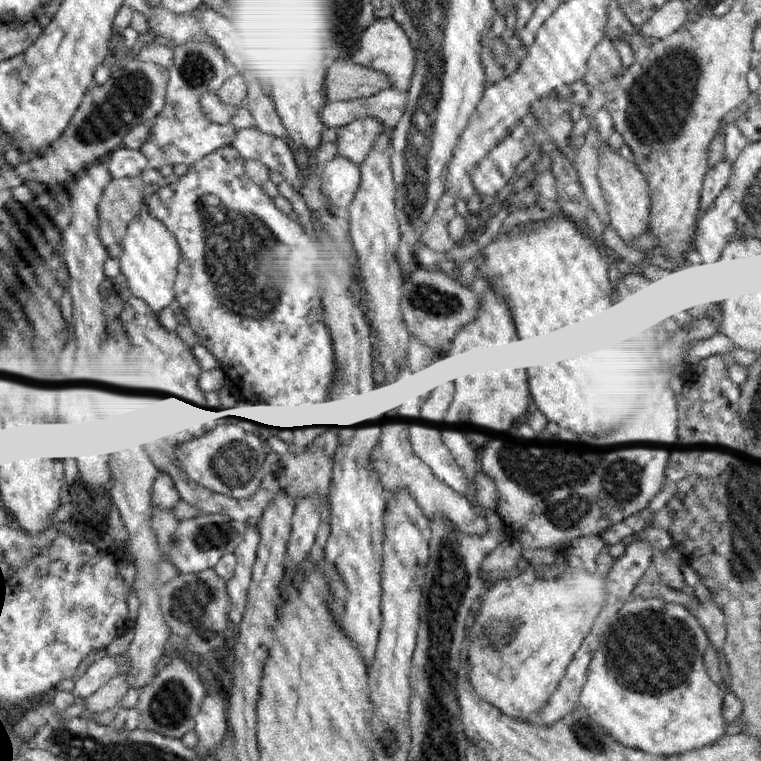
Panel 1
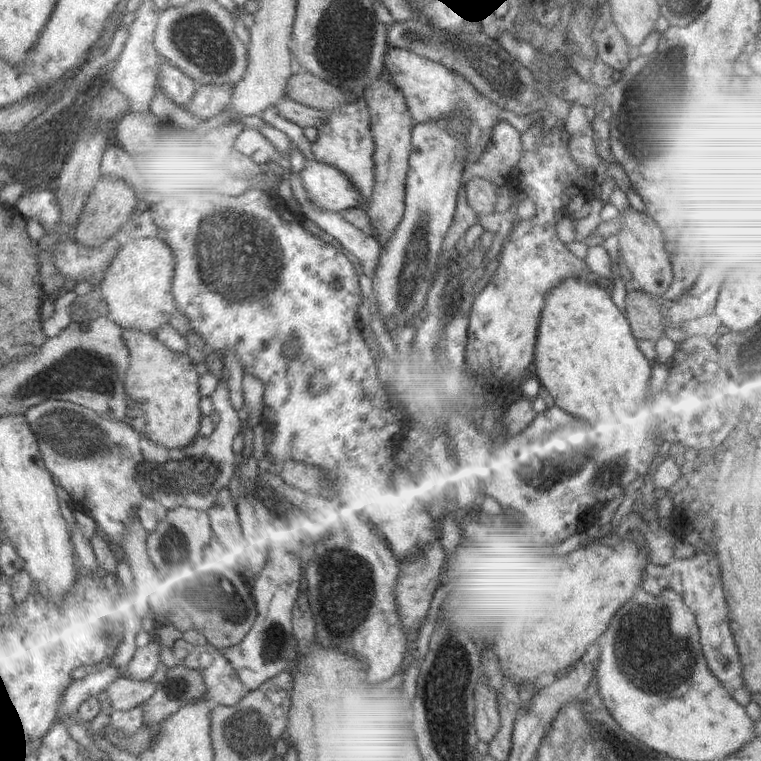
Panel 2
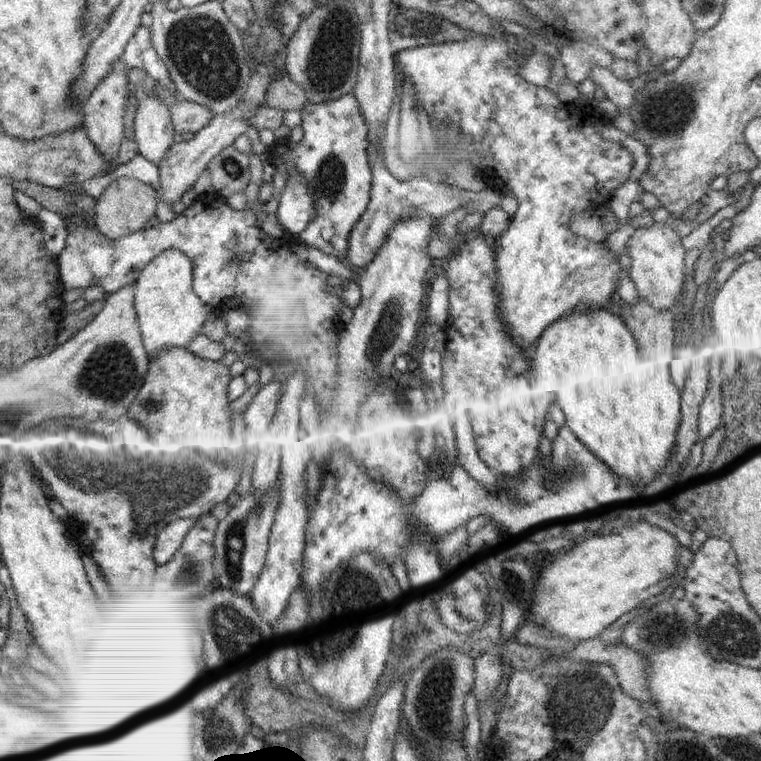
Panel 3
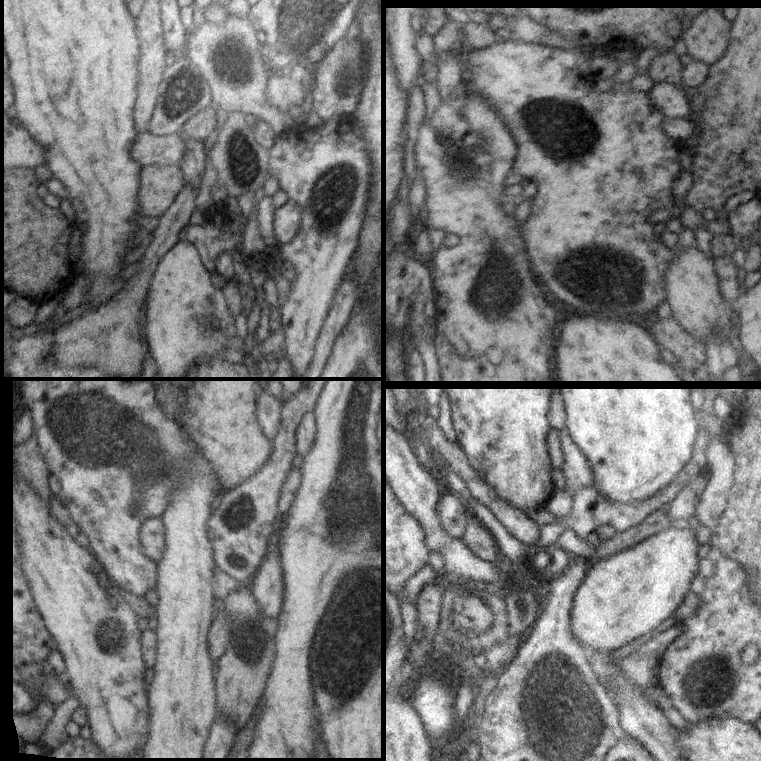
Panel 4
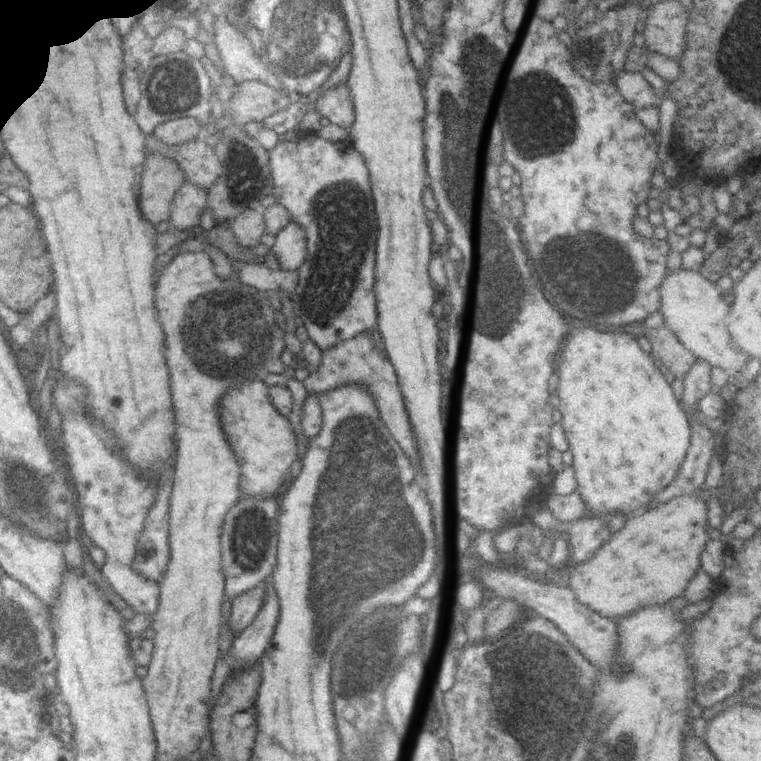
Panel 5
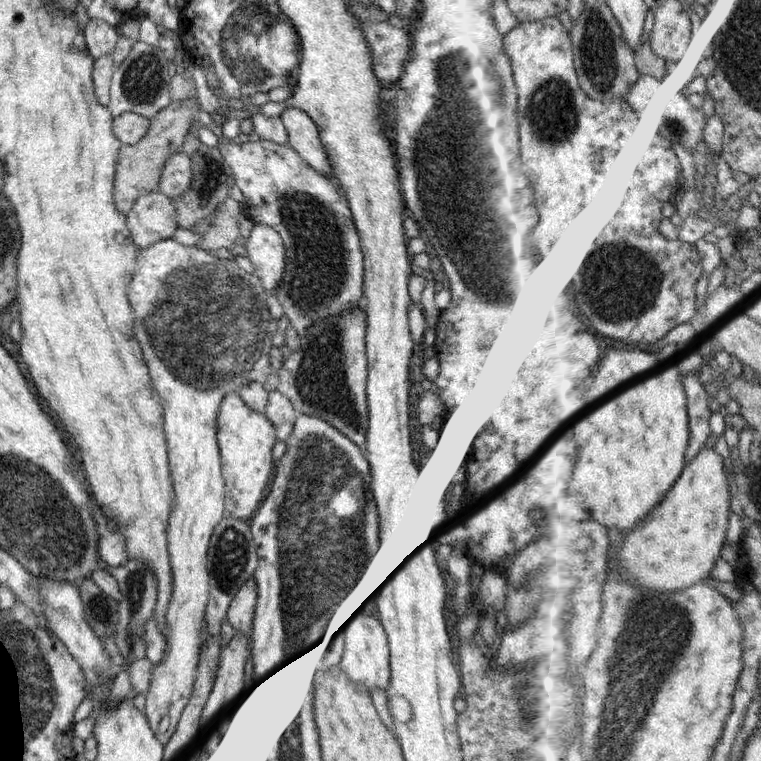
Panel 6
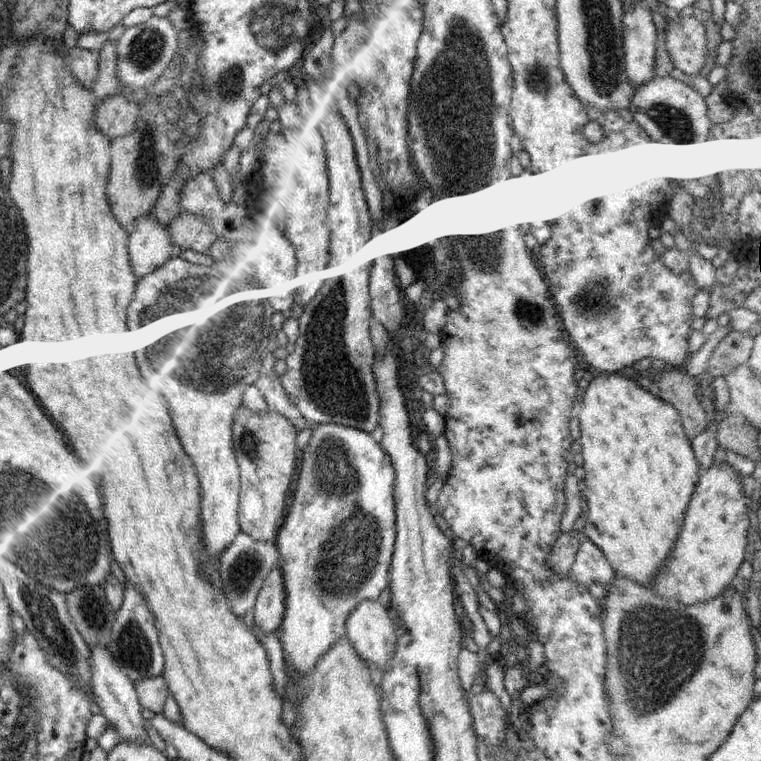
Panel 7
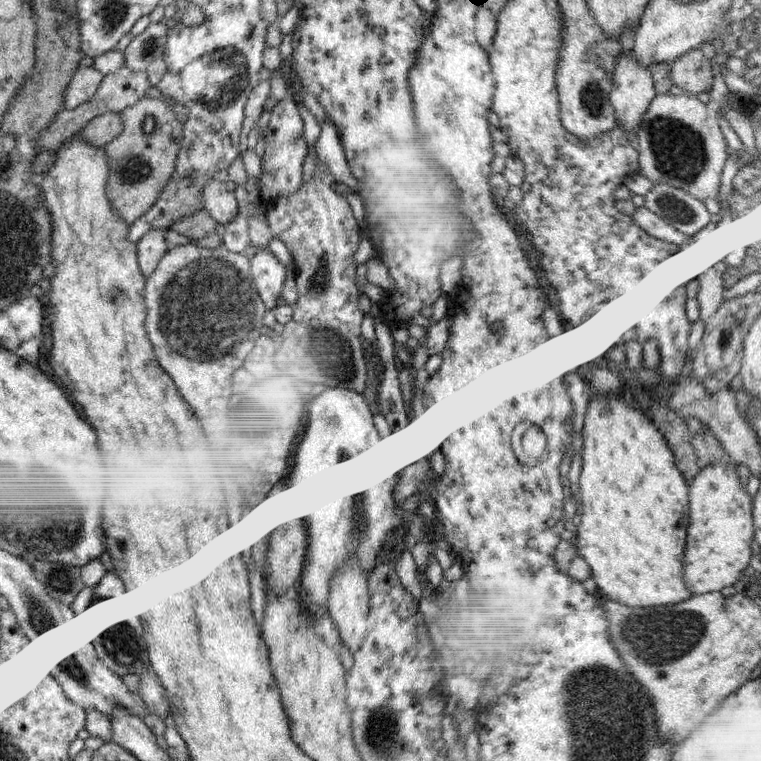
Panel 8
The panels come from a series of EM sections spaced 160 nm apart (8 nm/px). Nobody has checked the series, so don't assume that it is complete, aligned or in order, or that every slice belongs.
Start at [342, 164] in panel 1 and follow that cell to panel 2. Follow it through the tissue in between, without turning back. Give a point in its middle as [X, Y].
[331, 190]

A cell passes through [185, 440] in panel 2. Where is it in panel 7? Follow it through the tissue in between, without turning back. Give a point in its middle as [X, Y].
[265, 447]

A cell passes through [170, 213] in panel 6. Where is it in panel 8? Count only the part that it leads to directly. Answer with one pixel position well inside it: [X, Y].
[153, 245]

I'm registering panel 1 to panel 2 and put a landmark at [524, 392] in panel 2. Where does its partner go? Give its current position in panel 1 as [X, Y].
[522, 414]

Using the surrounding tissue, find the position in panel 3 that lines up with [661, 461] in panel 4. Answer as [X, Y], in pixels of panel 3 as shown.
[661, 476]

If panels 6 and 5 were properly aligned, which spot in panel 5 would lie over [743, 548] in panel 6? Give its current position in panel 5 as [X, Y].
[734, 556]

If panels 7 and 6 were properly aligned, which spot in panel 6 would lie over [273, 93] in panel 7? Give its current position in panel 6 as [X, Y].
[245, 114]

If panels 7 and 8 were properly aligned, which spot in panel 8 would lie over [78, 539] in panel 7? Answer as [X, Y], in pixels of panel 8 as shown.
[65, 519]

